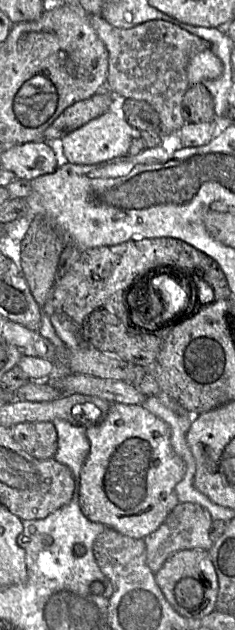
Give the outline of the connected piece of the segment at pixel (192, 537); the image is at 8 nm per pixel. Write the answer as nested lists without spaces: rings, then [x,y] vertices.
[[[178,503],[168,514],[164,522],[152,533],[143,538],[147,565],[155,574],[172,554],[192,548],[201,548],[208,550],[212,547],[214,541],[209,536],[209,530],[213,519],[207,509],[196,503]]]

